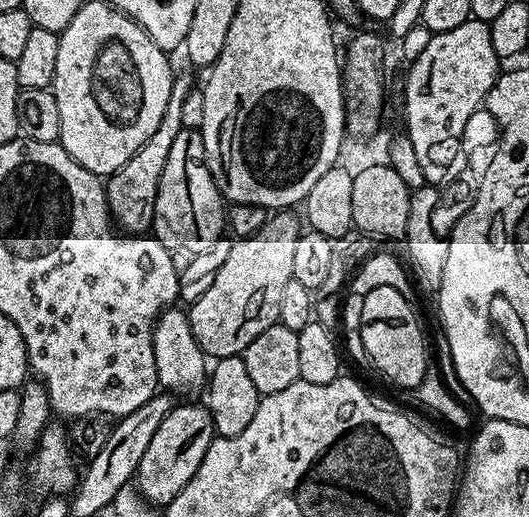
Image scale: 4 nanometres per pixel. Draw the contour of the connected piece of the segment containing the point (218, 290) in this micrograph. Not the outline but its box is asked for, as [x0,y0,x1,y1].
[189,210,300,360]

